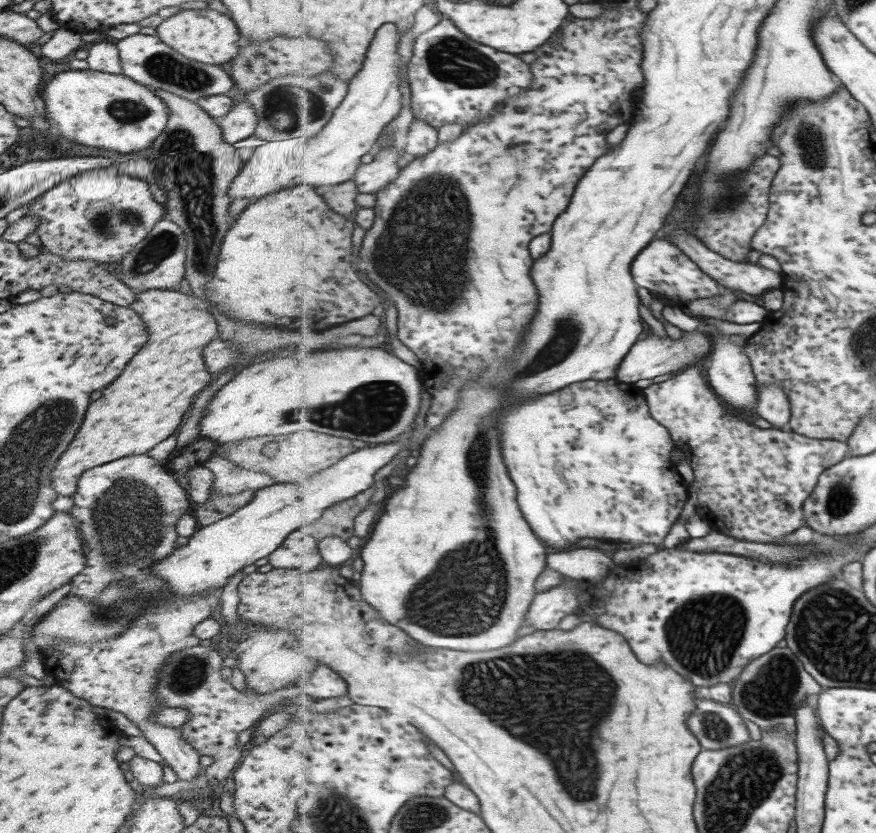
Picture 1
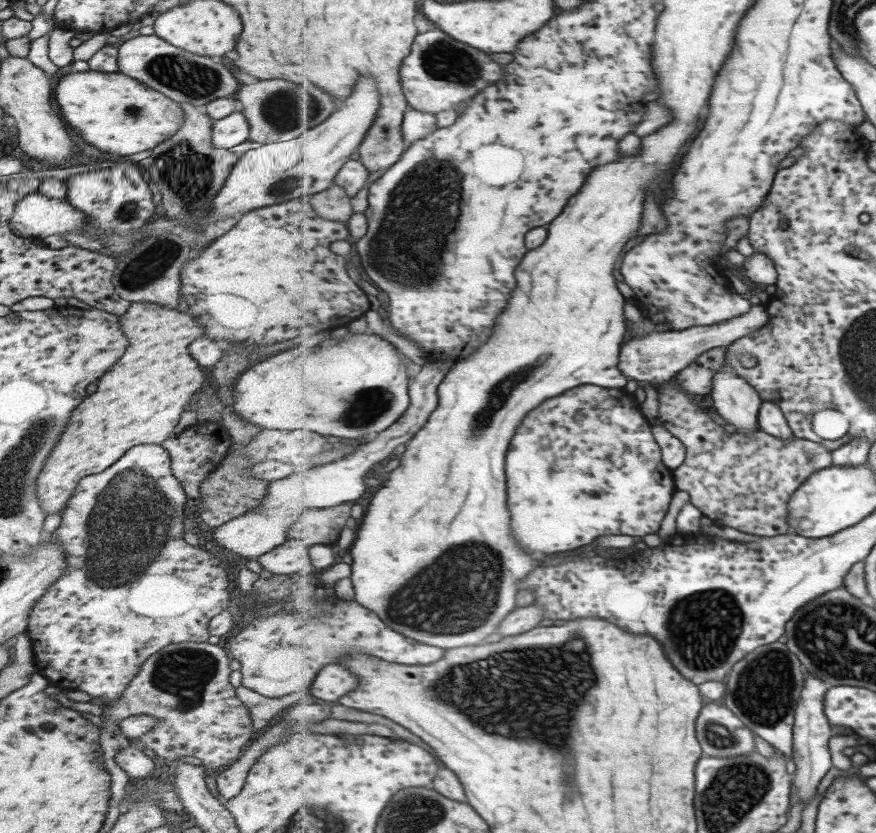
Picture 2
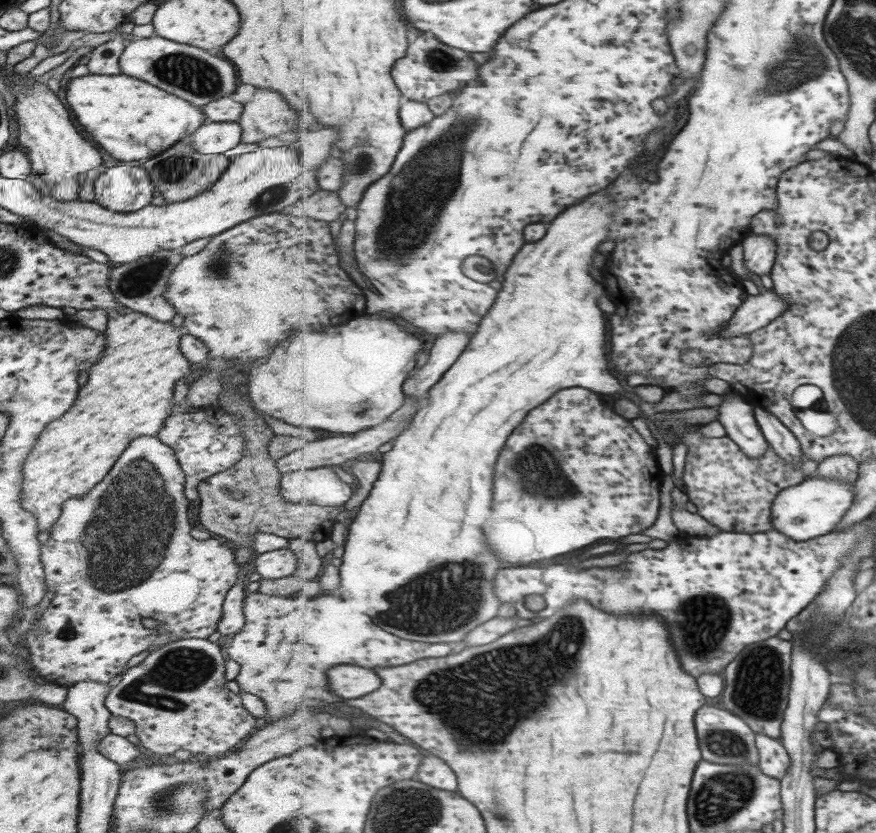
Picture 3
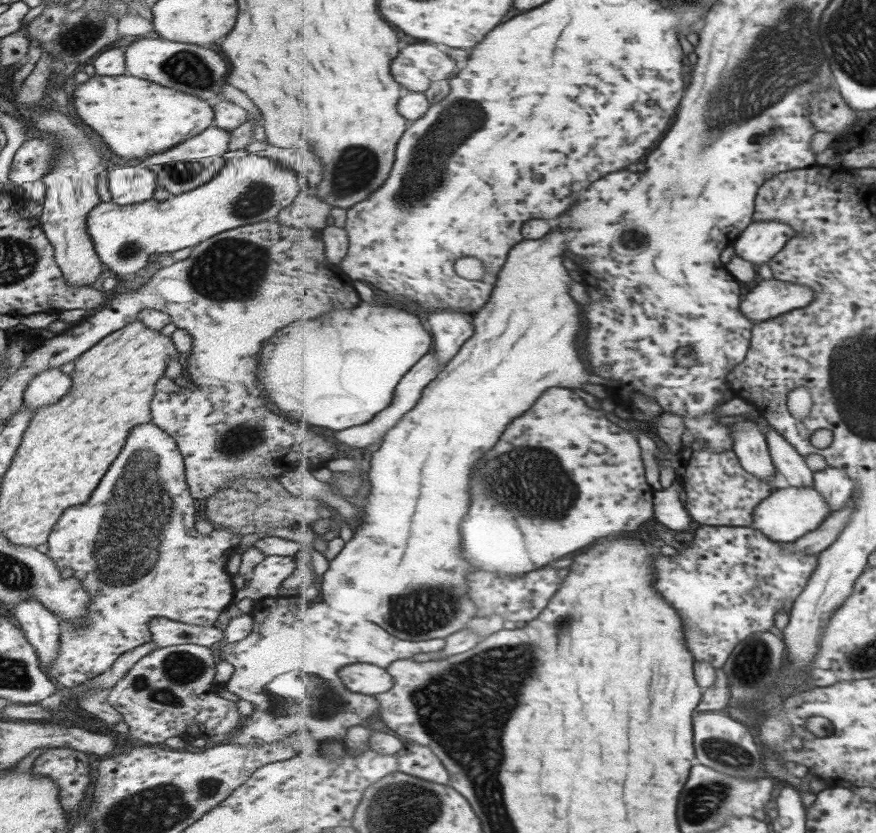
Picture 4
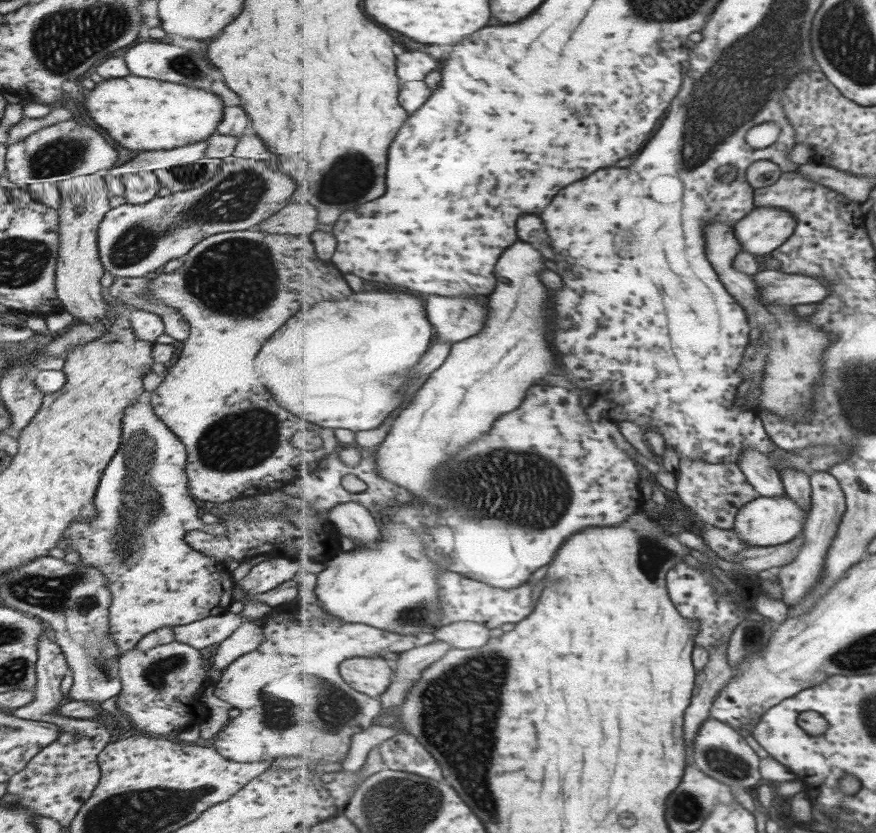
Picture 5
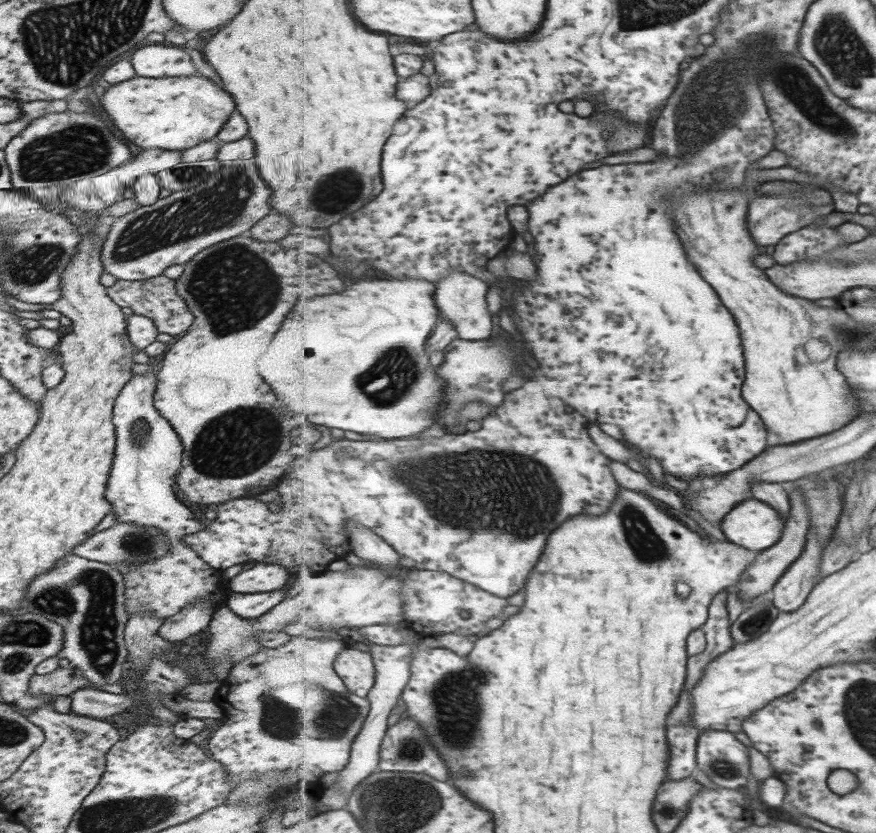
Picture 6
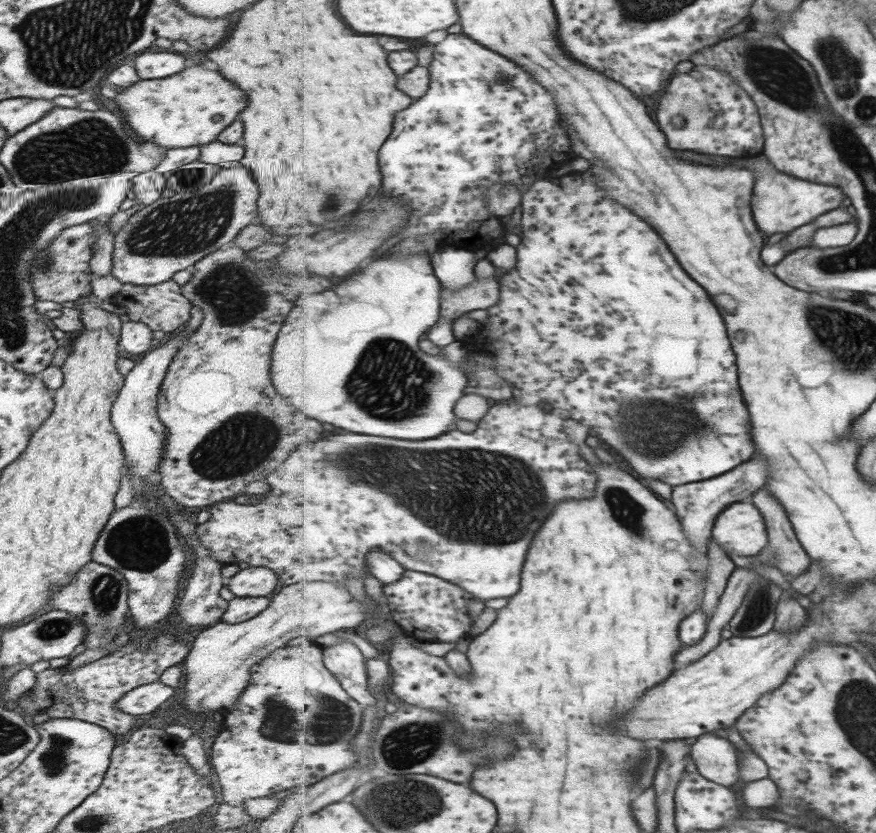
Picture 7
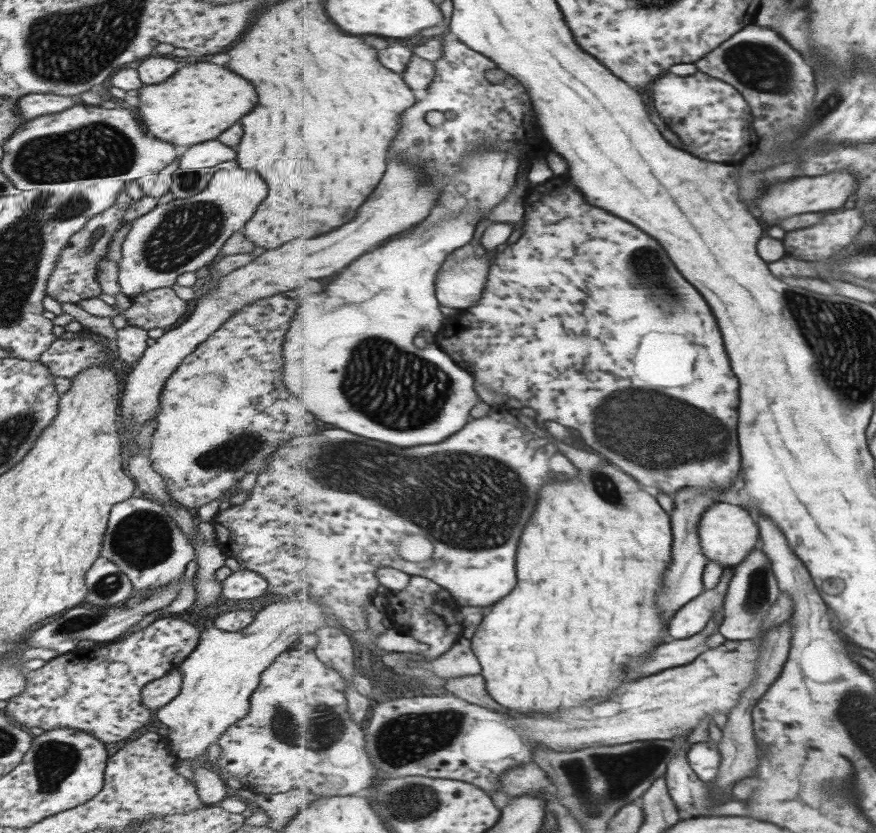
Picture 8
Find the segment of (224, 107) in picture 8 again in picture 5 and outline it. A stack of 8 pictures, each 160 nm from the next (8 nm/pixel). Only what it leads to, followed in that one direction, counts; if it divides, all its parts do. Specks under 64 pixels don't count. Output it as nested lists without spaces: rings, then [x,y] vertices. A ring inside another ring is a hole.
[[[135,76],[95,84],[85,96],[85,108],[91,120],[127,150],[171,150],[205,140],[223,116],[223,104],[211,92]]]

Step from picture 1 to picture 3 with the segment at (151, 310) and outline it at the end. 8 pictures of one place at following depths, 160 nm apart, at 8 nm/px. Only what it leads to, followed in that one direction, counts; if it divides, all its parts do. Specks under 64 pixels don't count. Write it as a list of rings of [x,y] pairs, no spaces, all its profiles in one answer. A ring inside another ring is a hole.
[[[105,310],[105,313],[107,313],[107,330],[103,332],[106,340],[103,352],[100,354],[98,361],[88,368],[87,382],[77,391],[75,400],[73,401],[73,408],[69,408],[61,418],[57,418],[57,420],[53,420],[51,424],[46,424],[44,426],[44,429],[37,435],[35,444],[31,447],[31,451],[29,451],[29,454],[27,454],[21,466],[21,489],[19,489],[20,505],[24,508],[23,510],[27,510],[27,512],[35,518],[38,532],[51,528],[60,516],[63,502],[68,498],[82,497],[85,493],[89,492],[89,490],[93,489],[93,486],[109,473],[109,470],[117,461],[118,456],[123,453],[123,450],[125,450],[130,440],[138,436],[156,436],[161,430],[165,419],[172,414],[172,411],[176,411],[172,398],[175,382],[181,380],[181,378],[185,379],[187,374],[191,372],[189,361],[181,354],[178,347],[179,339],[182,337],[182,334],[185,333],[182,326],[174,326],[170,321],[156,321],[146,314],[137,313],[131,310],[128,310],[125,314],[118,314],[116,310]]]

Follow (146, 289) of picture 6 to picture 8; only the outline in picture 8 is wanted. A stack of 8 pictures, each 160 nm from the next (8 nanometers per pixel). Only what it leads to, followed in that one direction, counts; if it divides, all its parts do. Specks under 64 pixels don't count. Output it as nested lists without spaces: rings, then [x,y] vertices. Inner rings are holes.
[[[163,287],[129,296],[131,305],[122,312],[129,325],[143,330],[151,328],[169,328],[175,324],[187,303],[179,299],[171,287]]]

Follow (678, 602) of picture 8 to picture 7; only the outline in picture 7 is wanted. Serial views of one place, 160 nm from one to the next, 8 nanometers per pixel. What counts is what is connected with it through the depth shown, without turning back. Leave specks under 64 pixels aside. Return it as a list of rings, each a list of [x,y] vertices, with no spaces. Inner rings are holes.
[[[759,456],[757,460],[745,462],[730,473],[719,476],[719,478],[705,480],[705,482],[683,484],[683,486],[680,485],[677,488],[673,488],[675,492],[673,492],[673,500],[671,502],[677,508],[679,522],[683,522],[683,528],[685,528],[685,532],[696,553],[706,555],[709,540],[713,537],[715,521],[717,521],[721,513],[729,505],[745,500],[745,498],[751,496],[751,493],[764,489],[767,481],[769,481],[769,462],[763,456]]]

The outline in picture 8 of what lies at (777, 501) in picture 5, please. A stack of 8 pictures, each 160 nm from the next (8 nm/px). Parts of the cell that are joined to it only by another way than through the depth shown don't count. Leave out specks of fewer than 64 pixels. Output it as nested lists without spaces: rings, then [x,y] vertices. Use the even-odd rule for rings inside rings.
[[[716,502],[705,512],[700,522],[700,541],[707,558],[711,561],[735,567],[741,564],[755,550],[761,540],[760,528],[753,522],[752,511],[740,505]]]

